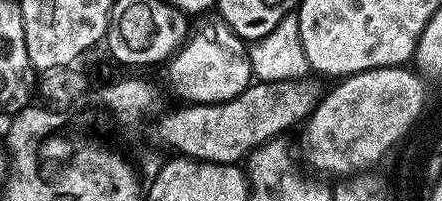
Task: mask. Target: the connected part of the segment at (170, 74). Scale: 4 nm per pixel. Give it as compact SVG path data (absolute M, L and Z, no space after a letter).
M216 22L216 24L203 24L199 29L192 31L186 37L184 43L180 44L175 55L166 65L167 80L171 83L171 88L180 96L180 101L192 104L220 104L237 94L241 94L253 83L251 74L251 60L247 57L247 48L244 41L236 38L229 31L226 24Z

